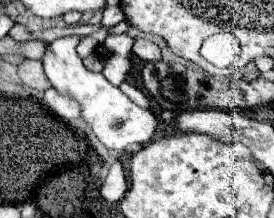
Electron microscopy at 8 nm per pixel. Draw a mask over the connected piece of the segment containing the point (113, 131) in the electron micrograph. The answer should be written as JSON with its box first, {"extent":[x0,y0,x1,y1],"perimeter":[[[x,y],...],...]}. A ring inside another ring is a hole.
{"extent":[42,36,156,154],"perimeter":[[[64,36],[58,38],[50,44],[50,48],[46,50],[42,64],[44,64],[44,72],[52,84],[52,88],[56,92],[62,94],[62,90],[80,104],[80,112],[88,112],[88,128],[94,134],[100,134],[100,142],[104,146],[108,146],[110,150],[120,151],[121,154],[133,154],[141,150],[146,144],[152,140],[154,130],[156,130],[156,118],[150,110],[144,110],[140,106],[136,106],[126,94],[120,92],[120,88],[112,86],[104,76],[96,76],[96,72],[90,72],[82,60],[76,56],[76,46],[80,44],[80,36]],[[130,146],[130,152],[124,152],[124,148]]]}

